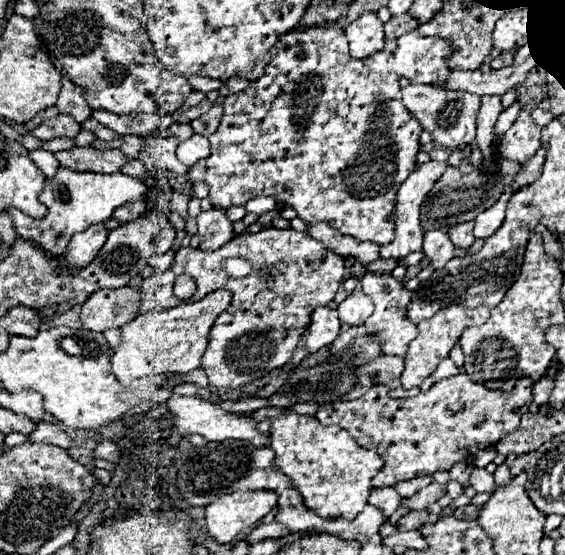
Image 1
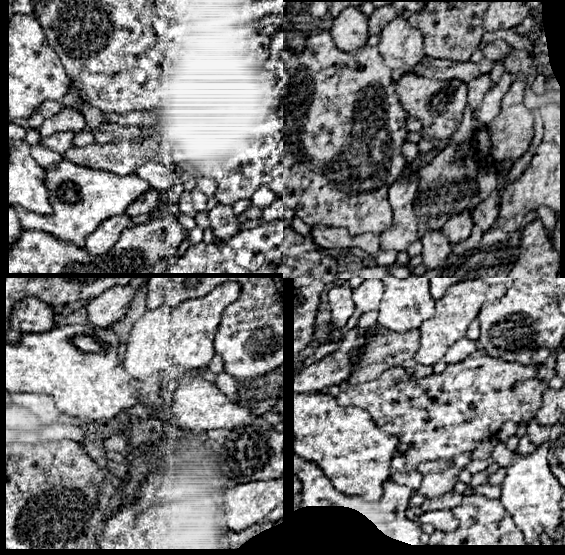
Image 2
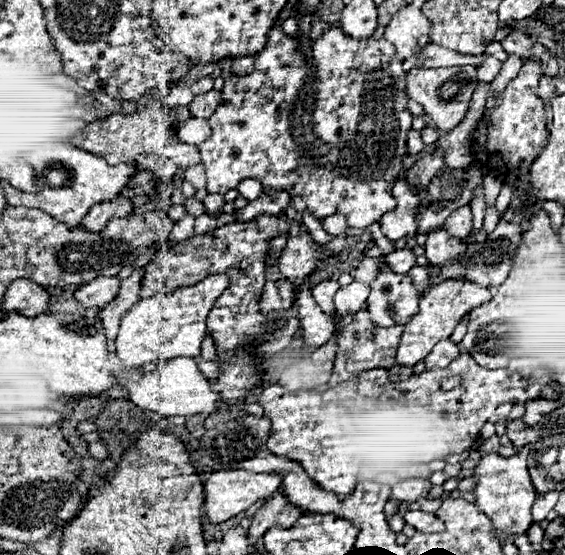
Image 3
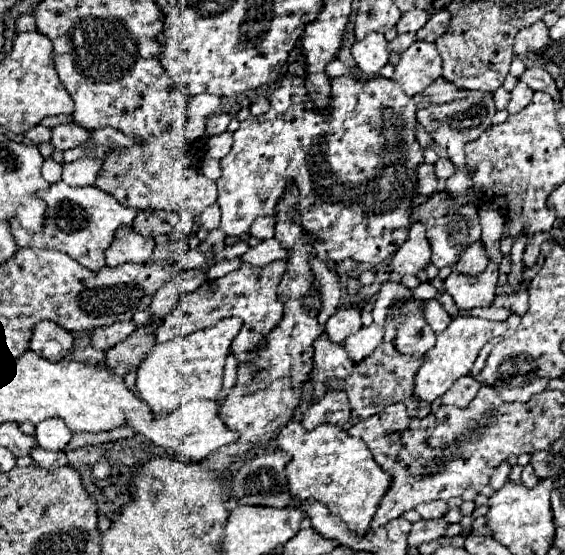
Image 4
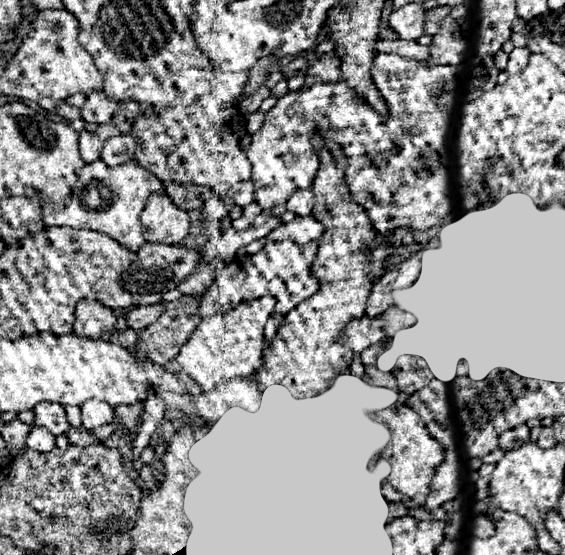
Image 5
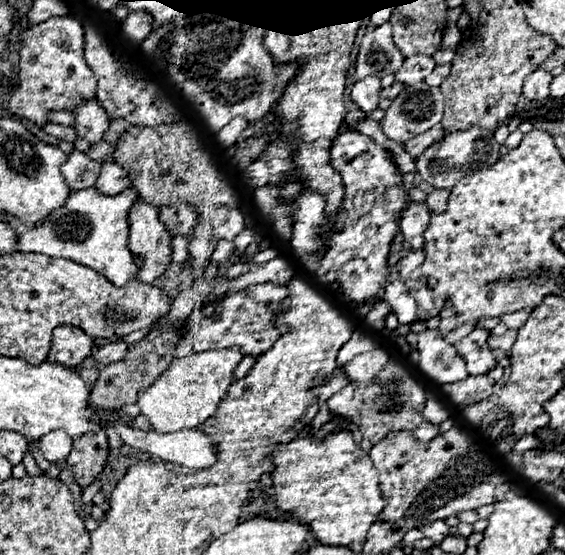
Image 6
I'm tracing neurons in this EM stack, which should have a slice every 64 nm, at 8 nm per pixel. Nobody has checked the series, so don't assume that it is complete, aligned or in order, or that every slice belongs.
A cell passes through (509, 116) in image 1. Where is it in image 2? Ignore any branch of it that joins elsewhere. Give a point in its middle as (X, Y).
(486, 114)

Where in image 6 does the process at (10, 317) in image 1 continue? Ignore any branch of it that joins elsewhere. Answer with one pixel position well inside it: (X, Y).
(70, 346)

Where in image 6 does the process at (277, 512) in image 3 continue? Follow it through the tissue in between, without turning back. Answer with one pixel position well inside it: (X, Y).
(456, 472)

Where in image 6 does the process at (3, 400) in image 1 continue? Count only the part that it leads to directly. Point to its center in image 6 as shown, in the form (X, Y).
(57, 445)

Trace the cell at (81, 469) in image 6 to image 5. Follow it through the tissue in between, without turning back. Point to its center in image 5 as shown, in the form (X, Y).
(127, 417)

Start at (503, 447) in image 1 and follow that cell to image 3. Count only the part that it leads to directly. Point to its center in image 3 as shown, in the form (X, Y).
(536, 408)

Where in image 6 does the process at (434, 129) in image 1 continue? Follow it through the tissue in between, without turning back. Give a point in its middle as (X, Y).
(445, 165)

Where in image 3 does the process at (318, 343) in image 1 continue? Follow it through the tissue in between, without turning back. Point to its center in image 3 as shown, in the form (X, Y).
(324, 293)

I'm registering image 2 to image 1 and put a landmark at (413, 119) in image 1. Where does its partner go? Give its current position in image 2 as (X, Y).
(405, 111)

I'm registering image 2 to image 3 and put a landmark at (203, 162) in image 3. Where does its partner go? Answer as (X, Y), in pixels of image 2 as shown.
(208, 174)

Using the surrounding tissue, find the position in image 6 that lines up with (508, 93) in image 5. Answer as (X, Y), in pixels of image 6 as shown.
(508, 176)

